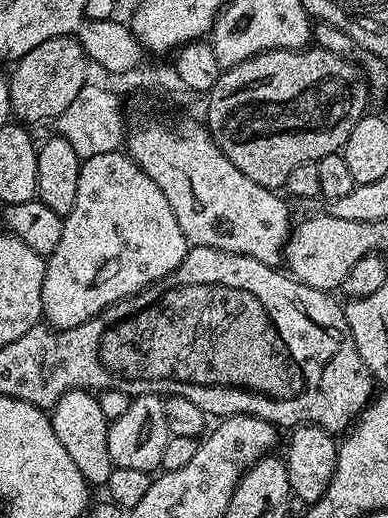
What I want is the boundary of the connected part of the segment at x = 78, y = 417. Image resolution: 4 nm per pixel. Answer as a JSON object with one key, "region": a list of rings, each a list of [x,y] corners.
{"region":[[[67,390],[65,396],[57,400],[49,417],[53,432],[57,432],[57,440],[61,440],[65,452],[69,452],[69,457],[73,459],[73,464],[77,464],[77,472],[81,472],[81,476],[85,476],[92,487],[102,487],[107,483],[113,469],[107,439],[109,419],[105,412],[101,412],[98,397],[90,390]]]}

